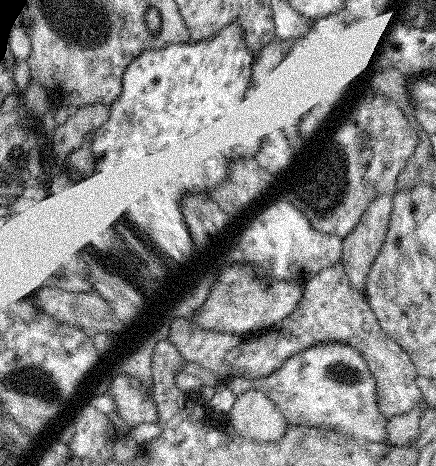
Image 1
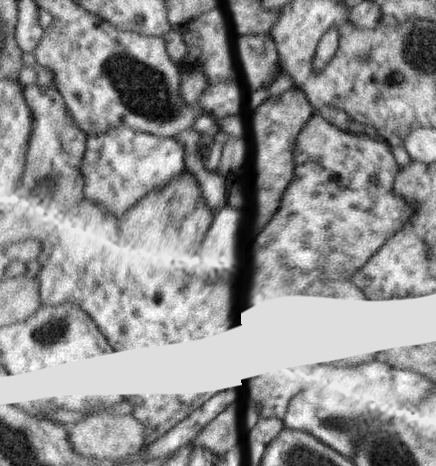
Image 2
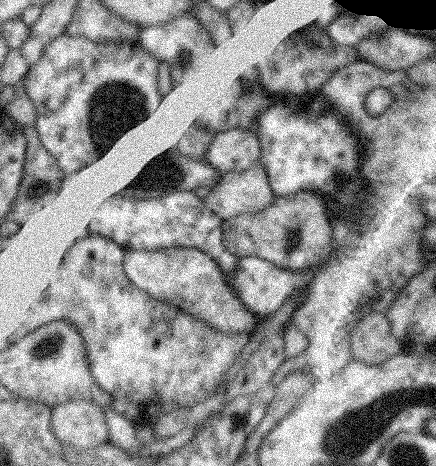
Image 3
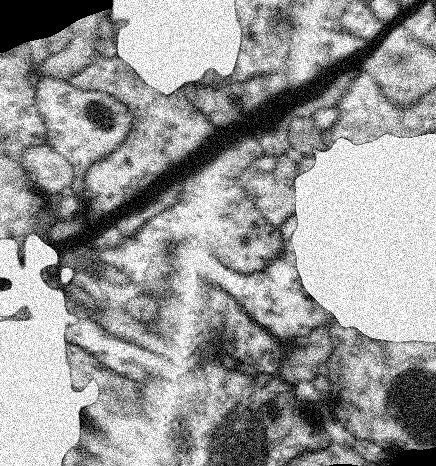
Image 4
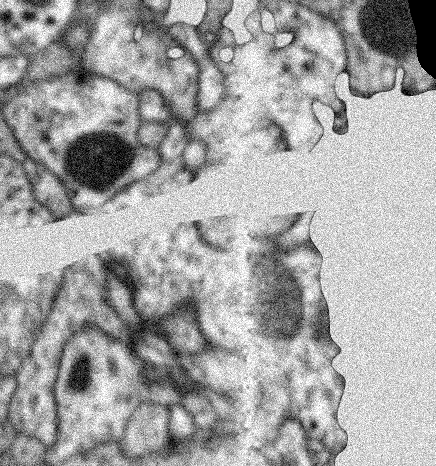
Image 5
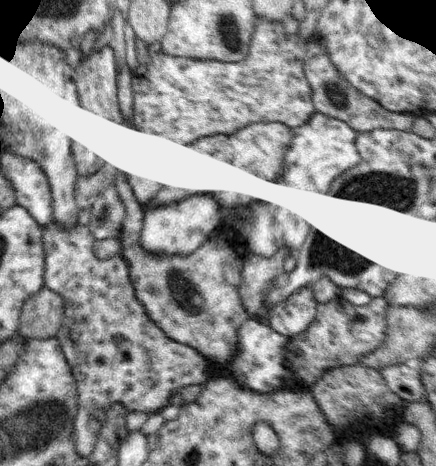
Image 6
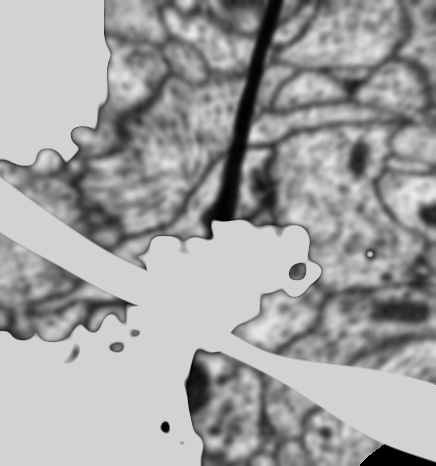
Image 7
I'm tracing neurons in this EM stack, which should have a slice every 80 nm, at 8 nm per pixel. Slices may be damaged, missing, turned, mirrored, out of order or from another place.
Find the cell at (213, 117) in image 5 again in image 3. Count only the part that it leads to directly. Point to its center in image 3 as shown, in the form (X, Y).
(244, 194)

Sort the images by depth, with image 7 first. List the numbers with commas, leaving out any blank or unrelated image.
7, 2, 6, 3, 4, 1, 5

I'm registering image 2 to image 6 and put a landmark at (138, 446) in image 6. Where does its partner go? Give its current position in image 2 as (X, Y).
(423, 143)

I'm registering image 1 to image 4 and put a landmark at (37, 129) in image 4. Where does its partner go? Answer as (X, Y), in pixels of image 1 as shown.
(310, 439)

